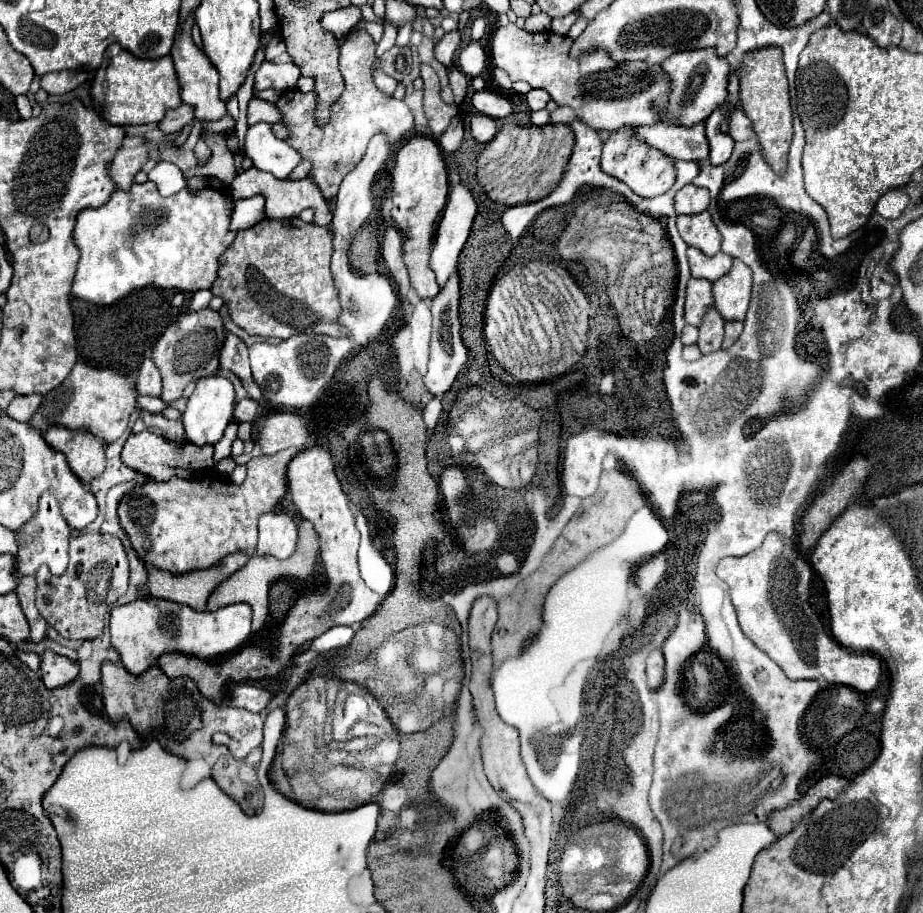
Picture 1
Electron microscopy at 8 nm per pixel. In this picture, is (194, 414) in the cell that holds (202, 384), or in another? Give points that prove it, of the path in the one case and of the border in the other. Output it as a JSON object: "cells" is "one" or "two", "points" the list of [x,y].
{"cells":"one","points":[[203,399]]}

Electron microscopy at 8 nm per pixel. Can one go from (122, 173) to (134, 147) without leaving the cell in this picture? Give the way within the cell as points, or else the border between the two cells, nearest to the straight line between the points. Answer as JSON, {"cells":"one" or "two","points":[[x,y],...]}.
{"cells":"one","points":[[122,158]]}

